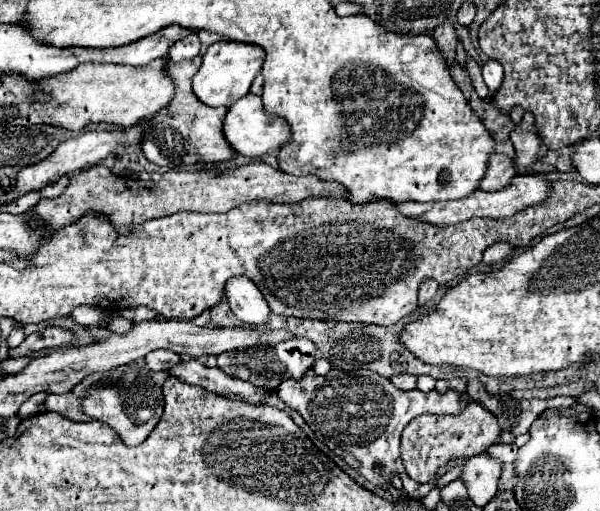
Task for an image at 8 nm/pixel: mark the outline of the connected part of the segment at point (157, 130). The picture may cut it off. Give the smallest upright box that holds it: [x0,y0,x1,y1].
[141,56,235,168]

